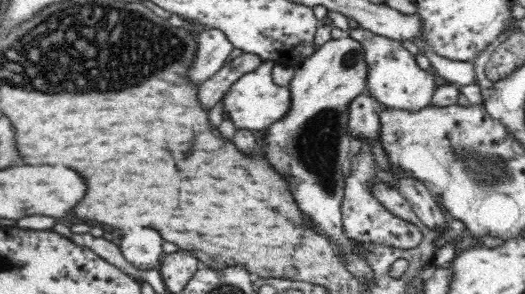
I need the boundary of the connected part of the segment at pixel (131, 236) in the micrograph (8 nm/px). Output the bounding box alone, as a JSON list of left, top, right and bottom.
[120,228,162,269]

